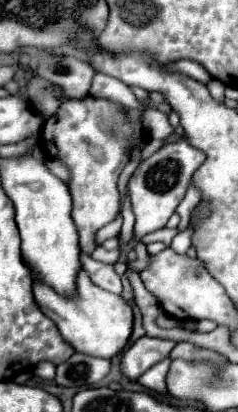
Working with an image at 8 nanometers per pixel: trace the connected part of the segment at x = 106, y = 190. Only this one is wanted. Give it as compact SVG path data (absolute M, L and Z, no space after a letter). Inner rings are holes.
M55 87L59 95L59 109L53 117L49 117L41 131L41 149L51 157L65 163L71 171L69 177L69 191L73 197L73 221L79 229L81 237L81 251L91 255L97 249L95 235L97 231L117 217L119 205L119 191L117 191L117 177L129 161L129 153L141 149L147 143L145 133L135 129L129 123L121 105L85 95L85 99L67 97L61 87ZM121 123L121 133L119 133Z

